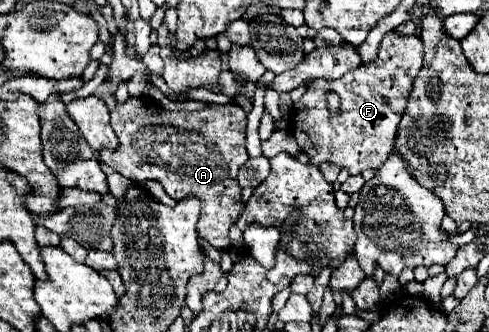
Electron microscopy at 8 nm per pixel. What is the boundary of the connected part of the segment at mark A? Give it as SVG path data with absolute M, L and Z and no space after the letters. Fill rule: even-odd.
M129 97L127 103L113 107L113 117L111 117L111 125L121 145L113 153L105 149L99 161L113 167L131 181L149 181L149 179L159 181L165 193L173 199L185 199L189 195L197 197L201 201L201 215L197 225L199 235L217 249L227 249L231 247L229 229L233 223L237 223L237 219L245 209L241 201L241 187L237 183L237 171L249 159L245 151L245 123L247 123L245 111L237 104L211 103L204 111L187 113L187 111L163 111L155 103L151 103L149 97Z

